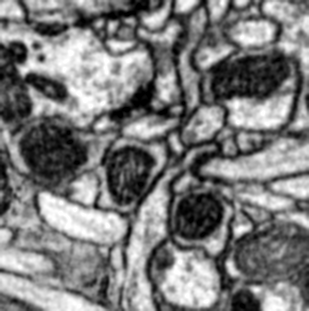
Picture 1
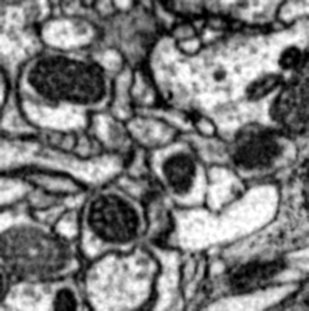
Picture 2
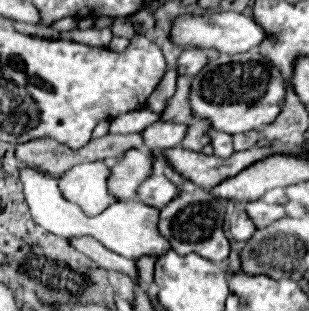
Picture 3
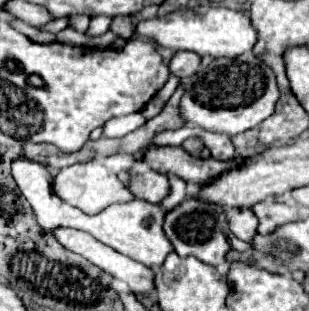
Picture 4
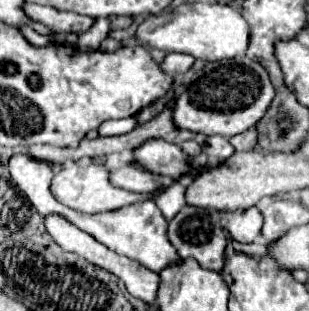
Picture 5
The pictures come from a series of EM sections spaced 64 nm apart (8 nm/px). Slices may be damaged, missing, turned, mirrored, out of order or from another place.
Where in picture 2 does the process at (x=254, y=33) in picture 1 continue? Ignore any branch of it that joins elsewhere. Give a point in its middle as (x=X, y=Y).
(x=75, y=33)

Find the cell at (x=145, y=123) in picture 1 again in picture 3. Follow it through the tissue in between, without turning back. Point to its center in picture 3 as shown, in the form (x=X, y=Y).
(x=159, y=136)

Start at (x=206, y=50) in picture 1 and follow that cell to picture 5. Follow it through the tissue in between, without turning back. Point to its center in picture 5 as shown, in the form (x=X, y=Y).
(x=175, y=65)

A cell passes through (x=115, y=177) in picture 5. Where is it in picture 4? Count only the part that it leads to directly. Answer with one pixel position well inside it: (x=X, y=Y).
(x=153, y=186)

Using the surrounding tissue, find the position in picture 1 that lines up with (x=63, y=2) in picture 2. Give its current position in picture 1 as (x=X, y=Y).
(x=245, y=2)

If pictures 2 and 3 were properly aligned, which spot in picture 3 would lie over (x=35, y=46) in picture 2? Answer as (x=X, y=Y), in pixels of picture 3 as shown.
(x=273, y=46)

